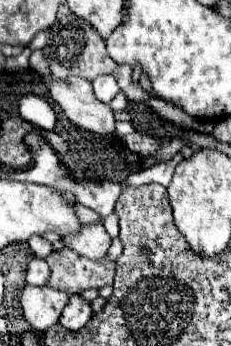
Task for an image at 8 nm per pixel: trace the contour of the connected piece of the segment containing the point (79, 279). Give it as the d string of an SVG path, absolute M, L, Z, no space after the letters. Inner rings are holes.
M72 249L54 251L46 257L46 263L50 265L50 281L48 287L54 287L58 291L66 291L68 295L80 293L84 289L100 289L104 285L112 285L114 277L114 261L110 259L98 259L90 261L86 257L76 255Z

